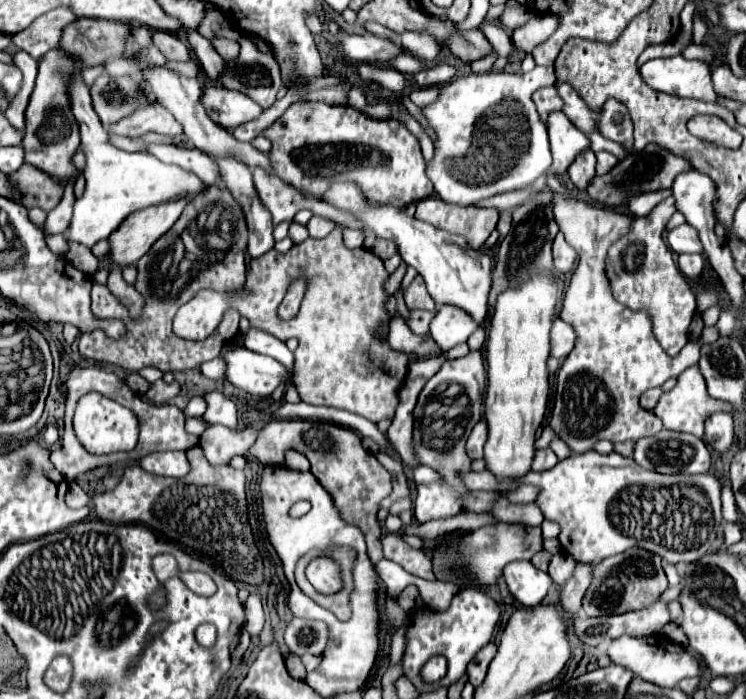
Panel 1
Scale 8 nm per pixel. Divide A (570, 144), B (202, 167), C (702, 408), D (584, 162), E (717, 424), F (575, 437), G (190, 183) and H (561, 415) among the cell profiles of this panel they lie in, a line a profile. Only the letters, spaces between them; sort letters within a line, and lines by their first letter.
A
B
C
D
E
F H
G

